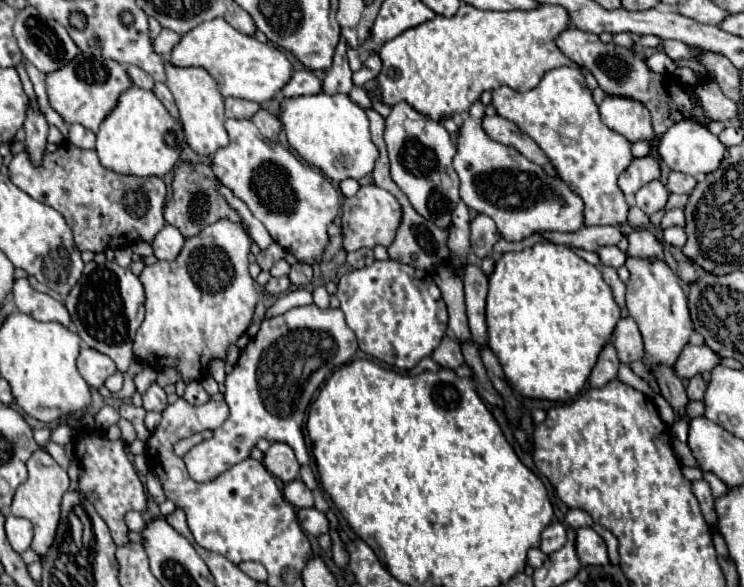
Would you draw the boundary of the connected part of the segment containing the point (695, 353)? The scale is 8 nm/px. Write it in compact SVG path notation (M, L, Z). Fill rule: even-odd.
M684 346L680 358L674 364L676 374L682 380L690 380L698 372L710 372L714 366L720 364L720 356L712 352L708 346Z

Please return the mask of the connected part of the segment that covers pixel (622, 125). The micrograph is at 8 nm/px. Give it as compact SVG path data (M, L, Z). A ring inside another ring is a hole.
M604 96L600 104L600 116L608 128L614 128L630 142L654 138L650 112L638 100L624 96Z

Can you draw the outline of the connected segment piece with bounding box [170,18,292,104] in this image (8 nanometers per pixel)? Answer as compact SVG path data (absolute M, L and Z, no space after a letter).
M224 18L202 22L198 28L186 32L170 54L170 62L174 66L202 66L216 80L224 98L244 98L258 104L274 98L292 76L292 64L282 50L234 30Z

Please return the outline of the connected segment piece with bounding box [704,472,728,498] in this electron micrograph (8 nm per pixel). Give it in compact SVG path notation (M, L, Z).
M706 472L706 474L704 474L704 480L710 484L714 498L718 498L718 496L722 496L722 494L726 494L726 492L728 492L728 486L726 486L722 480L718 480L712 472Z

